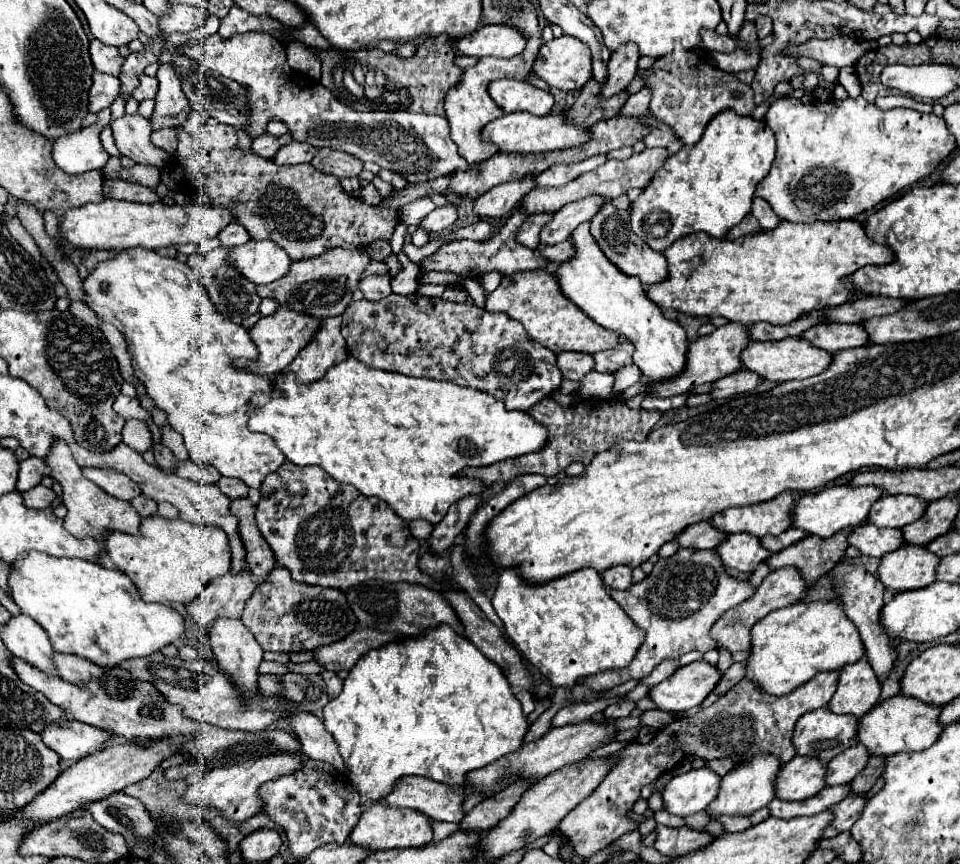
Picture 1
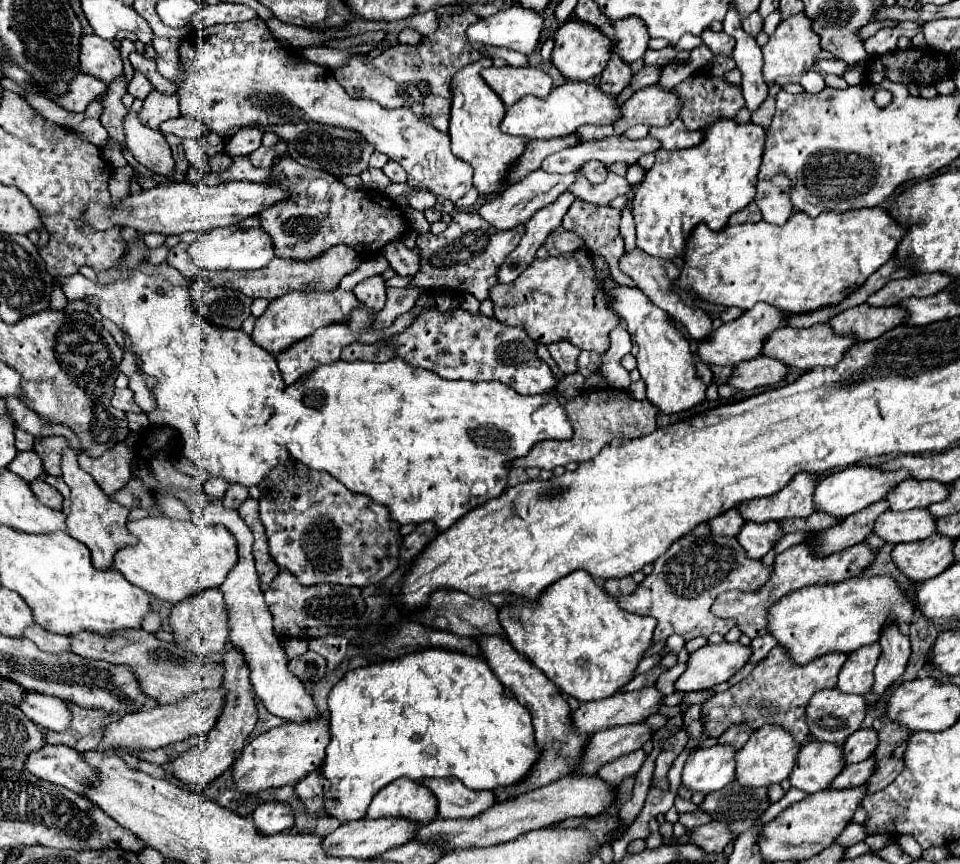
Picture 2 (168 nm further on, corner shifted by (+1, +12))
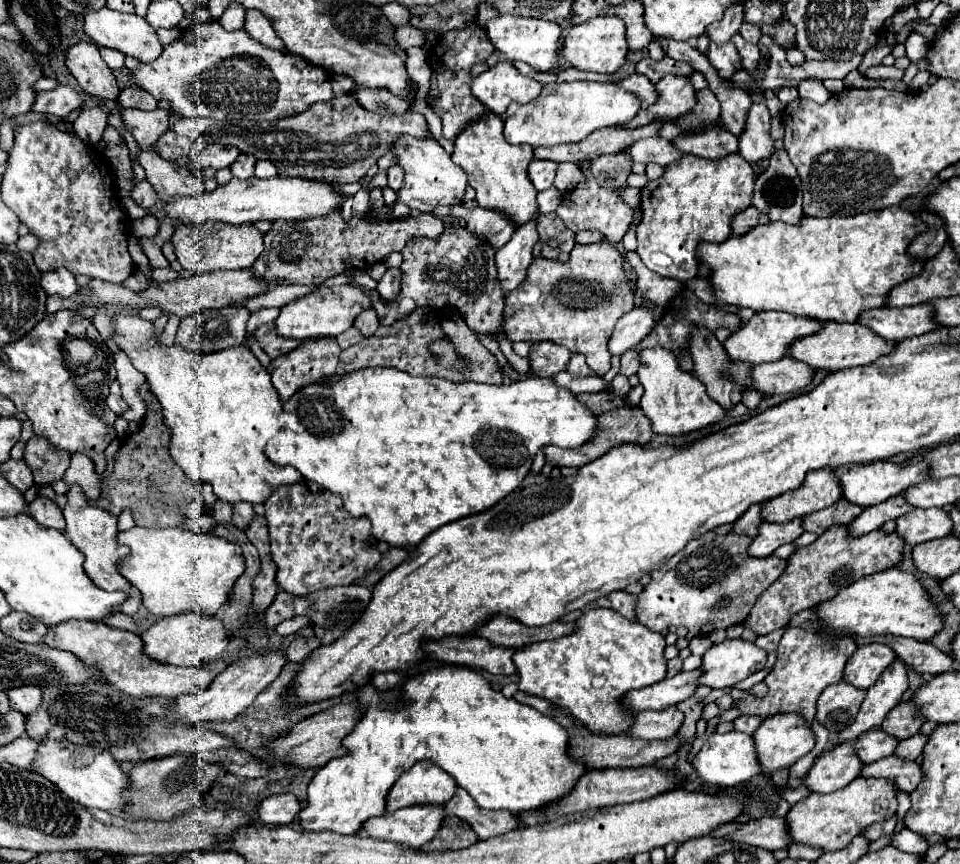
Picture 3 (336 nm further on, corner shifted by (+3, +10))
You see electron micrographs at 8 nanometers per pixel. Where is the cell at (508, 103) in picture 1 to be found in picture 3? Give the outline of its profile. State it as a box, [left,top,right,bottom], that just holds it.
[471,60,541,116]

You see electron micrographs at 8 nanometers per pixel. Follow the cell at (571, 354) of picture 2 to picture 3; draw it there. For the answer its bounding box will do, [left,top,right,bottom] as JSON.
[529,342,571,378]

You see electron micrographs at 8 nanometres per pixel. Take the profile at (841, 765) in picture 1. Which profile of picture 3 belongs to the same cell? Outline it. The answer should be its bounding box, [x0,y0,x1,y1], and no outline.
[855,728,899,764]

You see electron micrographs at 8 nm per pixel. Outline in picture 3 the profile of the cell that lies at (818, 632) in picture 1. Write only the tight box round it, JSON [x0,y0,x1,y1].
[817,568,943,642]

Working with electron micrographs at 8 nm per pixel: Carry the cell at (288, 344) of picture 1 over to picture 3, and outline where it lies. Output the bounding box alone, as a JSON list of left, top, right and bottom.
[275,286,371,338]

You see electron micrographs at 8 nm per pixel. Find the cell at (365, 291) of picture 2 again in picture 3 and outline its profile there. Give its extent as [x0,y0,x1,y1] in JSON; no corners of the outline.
[355,308,379,338]

